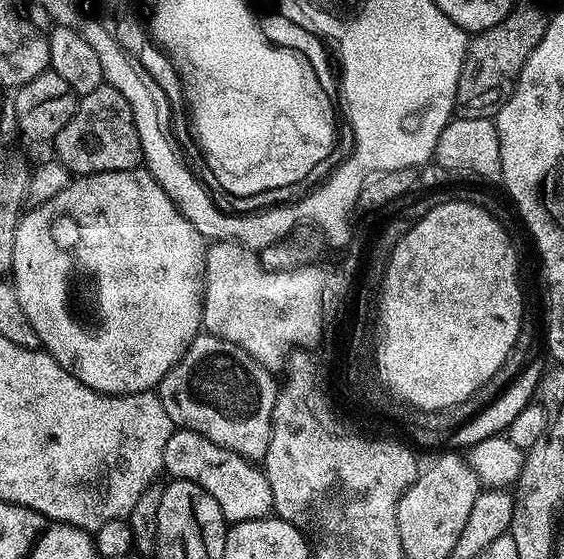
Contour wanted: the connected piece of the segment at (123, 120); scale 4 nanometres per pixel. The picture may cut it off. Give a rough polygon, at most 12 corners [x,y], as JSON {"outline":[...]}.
{"outline":[[79,96],[55,158],[76,177],[144,162],[130,101]]}

